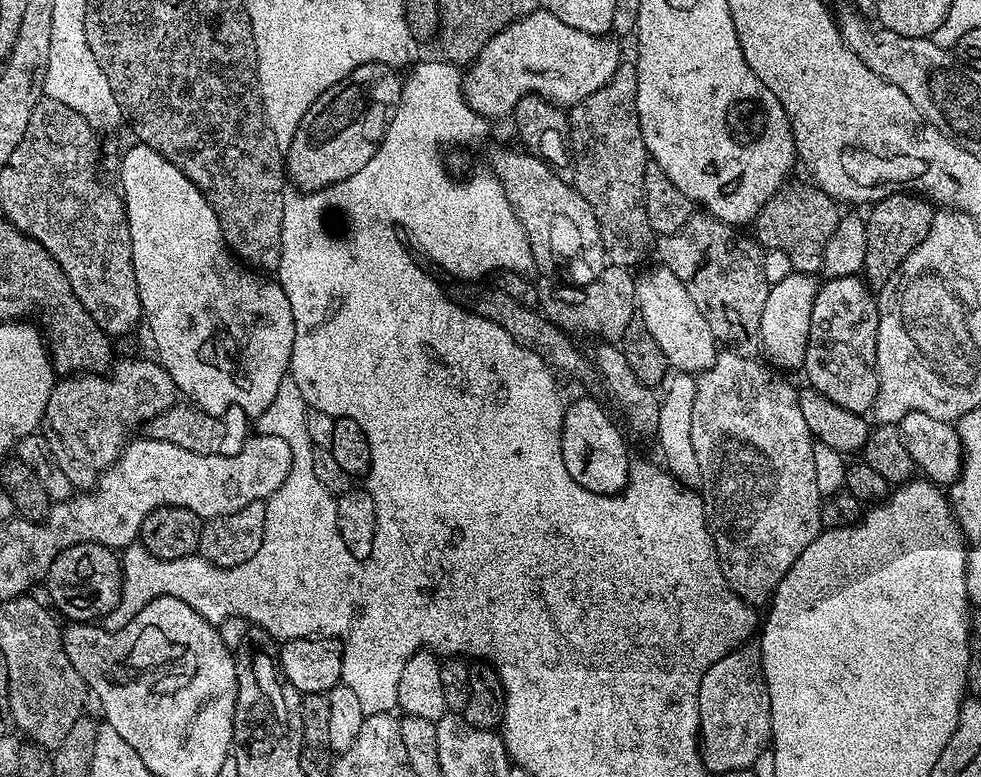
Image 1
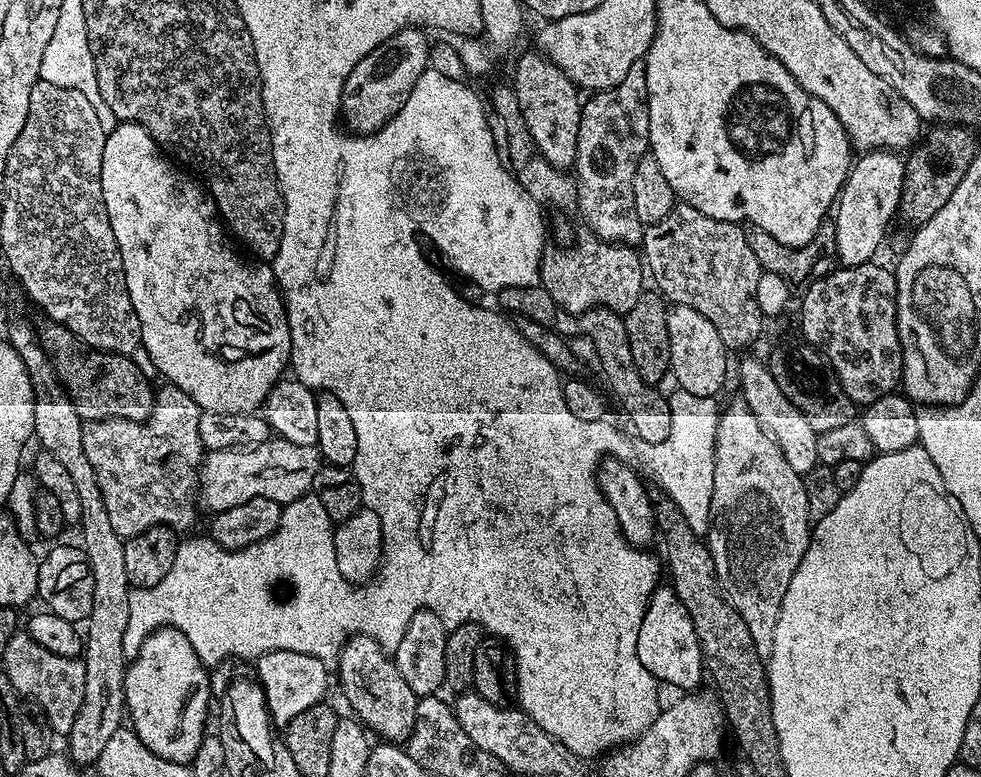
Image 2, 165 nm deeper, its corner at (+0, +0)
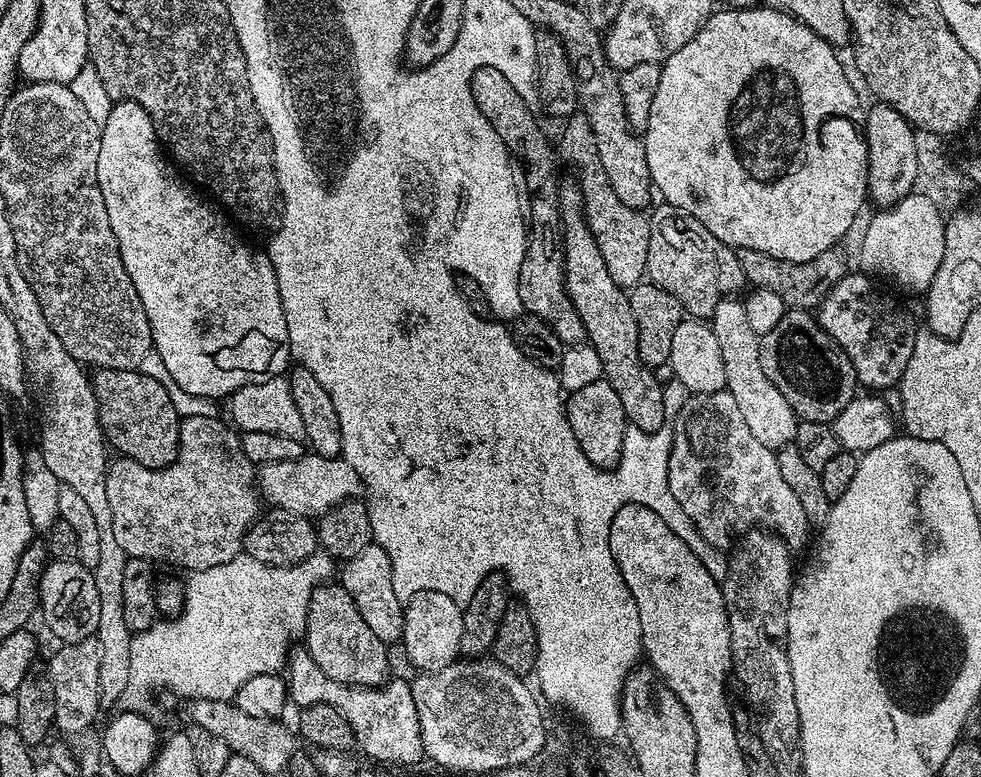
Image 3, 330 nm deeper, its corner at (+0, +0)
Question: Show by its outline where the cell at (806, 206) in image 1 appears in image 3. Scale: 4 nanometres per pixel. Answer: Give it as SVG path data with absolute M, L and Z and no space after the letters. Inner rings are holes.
M837 246L826 250L810 262L786 262L770 254L762 254L762 250L750 250L749 248L736 249L736 257L738 262L742 262L742 274L752 288L774 290L774 294L782 298L785 309L812 310L824 299L824 295L850 271L850 265L842 249L843 247Z

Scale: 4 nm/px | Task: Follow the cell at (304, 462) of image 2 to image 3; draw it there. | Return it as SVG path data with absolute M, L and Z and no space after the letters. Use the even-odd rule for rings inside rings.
M305 454L290 462L262 464L258 468L258 491L269 505L299 516L319 518L347 500L357 499L362 492L362 481L354 466L342 458L322 458Z

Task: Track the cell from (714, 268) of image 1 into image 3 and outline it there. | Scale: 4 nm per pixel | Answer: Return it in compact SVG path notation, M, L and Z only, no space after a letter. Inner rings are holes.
M661 203L659 207L651 209L648 222L650 250L647 279L662 290L674 294L689 317L710 318L718 302L735 297L736 291L745 287L742 262L738 262L736 249L714 238L714 234L710 234L702 222L690 218L670 204Z

